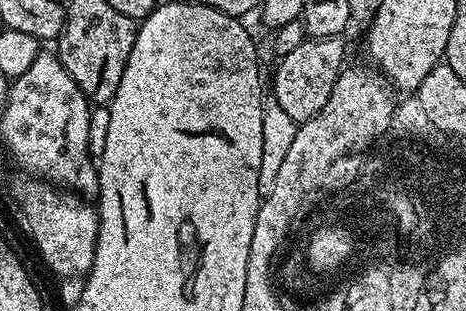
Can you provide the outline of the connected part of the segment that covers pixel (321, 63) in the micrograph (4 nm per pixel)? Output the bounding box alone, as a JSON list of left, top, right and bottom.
[269,37,344,123]

